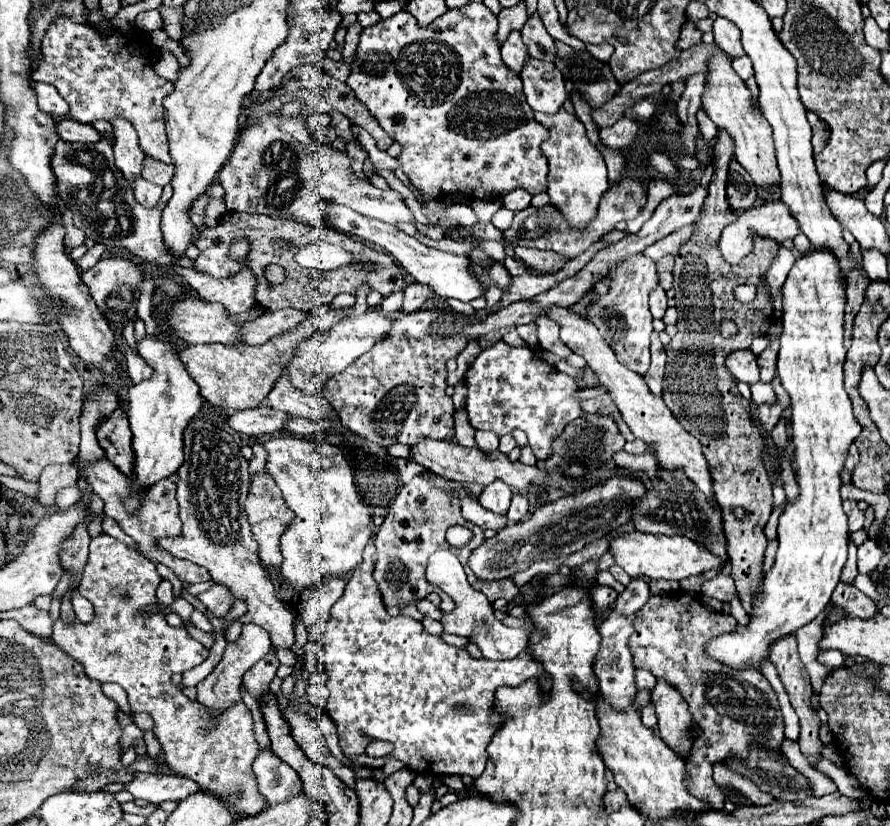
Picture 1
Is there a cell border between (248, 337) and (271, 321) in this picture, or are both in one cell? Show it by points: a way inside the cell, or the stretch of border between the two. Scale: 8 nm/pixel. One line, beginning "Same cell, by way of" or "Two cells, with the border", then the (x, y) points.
Same cell, by way of (262, 333)

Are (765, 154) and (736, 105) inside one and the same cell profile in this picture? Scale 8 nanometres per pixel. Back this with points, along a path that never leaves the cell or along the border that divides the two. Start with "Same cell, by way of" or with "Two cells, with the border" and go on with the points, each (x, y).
Same cell, by way of (765, 152), (745, 128)

